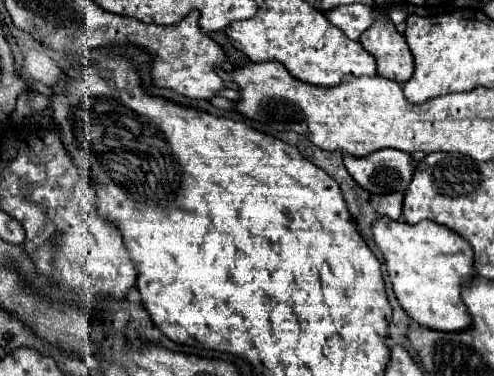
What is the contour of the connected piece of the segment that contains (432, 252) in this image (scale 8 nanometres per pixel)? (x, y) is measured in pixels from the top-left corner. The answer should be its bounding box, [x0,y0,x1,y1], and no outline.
[372,219,476,333]

